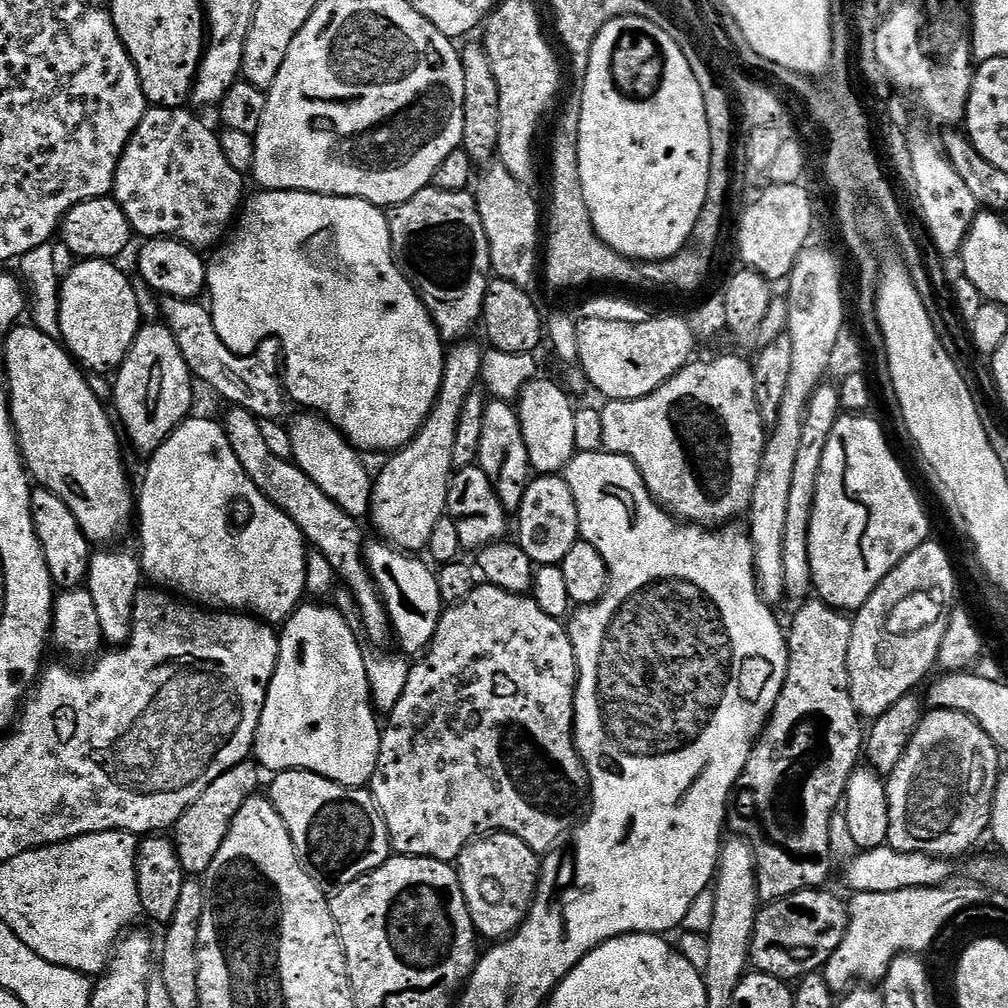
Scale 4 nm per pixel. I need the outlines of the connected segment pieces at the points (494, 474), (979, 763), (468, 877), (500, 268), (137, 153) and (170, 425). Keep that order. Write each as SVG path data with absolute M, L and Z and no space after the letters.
M496 398L485 407L482 418L482 442L478 446L478 466L486 474L486 478L490 478L504 509L509 514L519 513L533 470L526 442L522 438L520 417L511 403Z
M938 708L921 719L920 727L906 746L904 757L887 777L890 830L888 844L899 852L925 852L928 856L953 858L964 856L983 836L986 836L986 821L990 805L994 802L996 783L1000 781L1002 753L996 743L982 730L982 726L961 712Z
M493 832L464 847L454 867L476 931L483 939L485 936L488 942L499 942L523 924L536 897L541 863L538 853L530 850L522 838L505 832Z
M502 166L495 167L489 167L489 172L474 184L478 214L490 246L492 271L501 280L514 282L514 286L519 288L531 289L532 279L538 276L538 261L542 256L542 208L527 192L529 189L517 182L514 174Z
M149 107L118 162L111 195L122 208L122 213L137 237L181 240L197 250L212 250L229 235L245 203L245 177L234 170L234 166L230 166L230 161L226 159L226 154L222 154L219 135L215 131L212 133L195 116L195 111L188 111L187 107Z
M157 322L141 327L114 379L118 424L123 435L132 439L138 451L145 454L156 452L172 431L189 419L194 377L167 323Z

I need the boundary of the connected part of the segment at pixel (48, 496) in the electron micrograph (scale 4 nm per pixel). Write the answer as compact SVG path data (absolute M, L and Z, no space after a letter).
M33 487L32 521L53 585L60 590L85 587L94 548L89 544L86 534L82 534L78 518L70 514L70 506L66 506L66 502L62 502L62 498L58 498L58 494L54 494L48 488Z

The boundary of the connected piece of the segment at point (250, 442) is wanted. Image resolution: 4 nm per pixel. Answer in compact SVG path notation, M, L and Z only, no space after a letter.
M235 406L227 410L228 417L222 420L222 427L228 435L230 450L234 450L238 462L242 462L242 470L250 482L254 482L254 486L258 486L260 493L274 506L278 506L278 510L285 512L294 526L298 526L305 541L330 562L335 579L353 594L360 612L363 634L368 635L376 646L382 646L380 644L386 643L388 639L391 641L394 636L392 623L384 599L380 597L376 583L368 572L366 543L360 533L361 521L348 514L346 509L339 508L292 460L283 460L270 452L259 430L260 421L254 413Z

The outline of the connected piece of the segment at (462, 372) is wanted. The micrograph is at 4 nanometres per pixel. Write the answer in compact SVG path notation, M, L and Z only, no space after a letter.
M457 342L447 349L444 357L444 377L440 387L440 396L428 415L428 420L420 427L420 433L412 441L399 449L391 457L392 460L380 472L380 477L375 477L372 485L372 502L370 519L372 524L381 532L383 539L391 544L393 548L399 548L401 552L409 554L420 554L425 551L430 542L430 534L434 534L434 526L448 511L448 485L452 482L454 475L454 446L460 419L464 408L468 404L468 397L477 391L481 383L481 372L485 349L469 342Z

